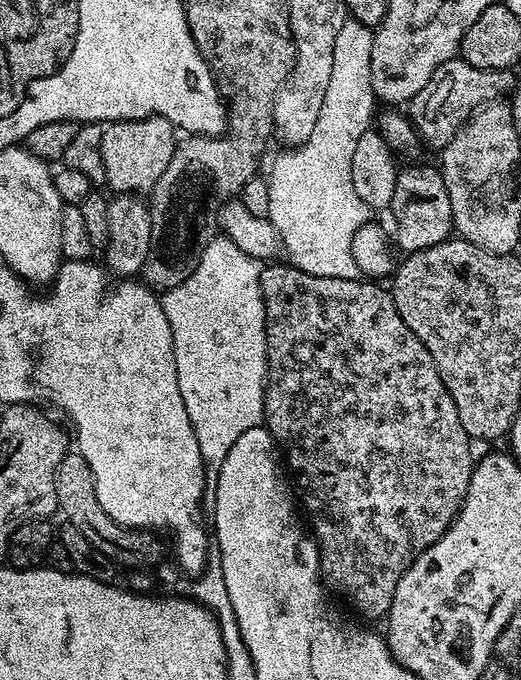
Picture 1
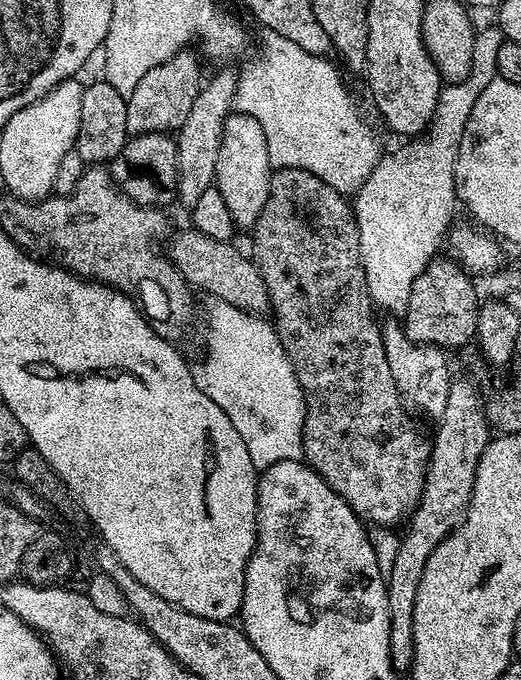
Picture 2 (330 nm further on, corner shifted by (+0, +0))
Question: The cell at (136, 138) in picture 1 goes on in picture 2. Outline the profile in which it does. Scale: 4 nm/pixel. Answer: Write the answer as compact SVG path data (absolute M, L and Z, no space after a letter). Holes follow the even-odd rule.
M181 50L176 56L160 66L154 67L143 75L142 80L134 87L134 92L127 98L126 126L132 136L141 136L151 132L175 133L186 122L194 98L198 98L202 87L200 64L190 54Z

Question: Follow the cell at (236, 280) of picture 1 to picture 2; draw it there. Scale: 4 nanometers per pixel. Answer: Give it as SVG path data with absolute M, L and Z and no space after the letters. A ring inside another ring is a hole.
M219 298L213 299L211 302L213 304L208 308L208 349L204 352L204 361L200 365L198 363L195 365L196 385L206 394L206 398L218 402L218 406L222 406L222 410L226 410L226 418L230 418L230 422L234 422L234 430L238 430L238 434L242 434L242 442L246 442L246 450L250 450L250 458L258 470L266 469L274 462L301 459L304 455L304 391L300 389L294 366L278 338L275 327L269 321L267 324L263 315L246 312L236 304L227 304L226 301Z

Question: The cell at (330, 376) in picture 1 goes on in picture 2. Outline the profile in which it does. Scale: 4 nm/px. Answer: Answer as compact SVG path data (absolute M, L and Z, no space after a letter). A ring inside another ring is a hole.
M277 168L271 173L268 182L268 197L260 208L260 216L254 221L250 235L252 235L252 252L256 267L260 269L262 278L266 282L266 290L270 301L271 315L276 315L274 327L290 362L296 371L300 389L304 391L304 455L307 463L312 465L317 474L338 493L356 511L361 520L372 526L396 526L396 523L407 521L420 504L420 495L424 493L424 480L428 476L430 463L430 444L427 439L420 437L414 421L408 417L404 409L405 397L396 384L394 374L390 374L390 362L386 362L384 349L384 334L381 321L376 321L372 313L373 297L370 295L368 279L364 277L362 254L360 253L360 239L356 225L356 213L349 197L345 193L330 186L322 178L316 177L306 169Z

